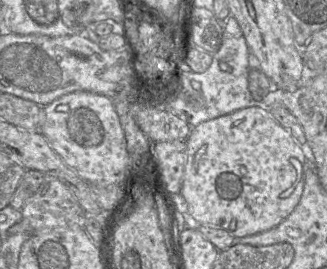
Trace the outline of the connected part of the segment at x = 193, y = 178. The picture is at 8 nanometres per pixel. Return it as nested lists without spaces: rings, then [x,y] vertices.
[[[252,106],[202,122],[191,128],[186,142],[188,158],[185,166],[180,194],[184,197],[187,203],[188,212],[201,225],[214,226],[216,228],[226,230],[235,238],[246,237],[268,231],[279,225],[292,213],[292,211],[300,202],[305,185],[305,175],[308,169],[308,161],[305,157],[302,147],[282,126],[280,126],[274,120],[268,111],[256,106]]]

